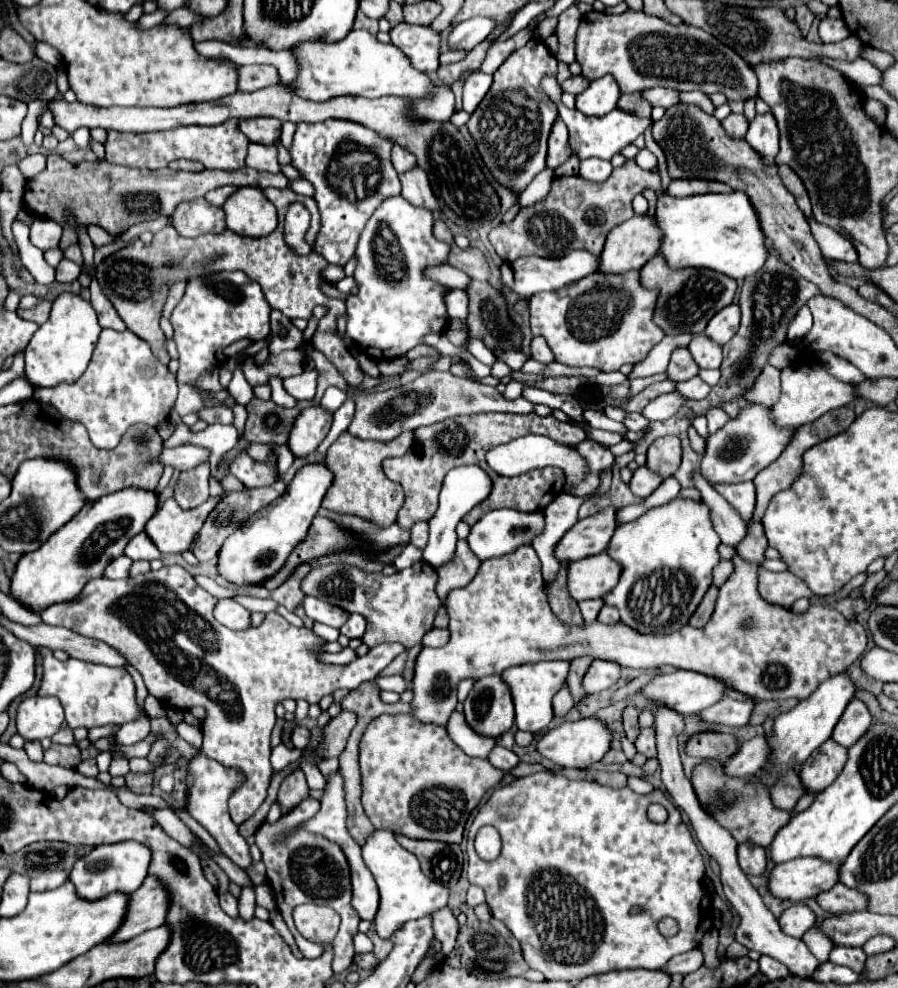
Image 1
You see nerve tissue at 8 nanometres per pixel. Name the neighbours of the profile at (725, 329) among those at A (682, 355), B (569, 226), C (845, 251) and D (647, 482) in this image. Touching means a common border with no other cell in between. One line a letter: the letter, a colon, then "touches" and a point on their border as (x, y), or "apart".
A: apart
B: apart
C: apart
D: apart

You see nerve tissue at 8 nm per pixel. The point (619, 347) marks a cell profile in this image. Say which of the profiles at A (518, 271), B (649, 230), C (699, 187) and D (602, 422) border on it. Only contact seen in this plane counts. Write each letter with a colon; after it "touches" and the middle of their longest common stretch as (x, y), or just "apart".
A: touches (565, 285)
B: touches (619, 272)
C: apart
D: apart

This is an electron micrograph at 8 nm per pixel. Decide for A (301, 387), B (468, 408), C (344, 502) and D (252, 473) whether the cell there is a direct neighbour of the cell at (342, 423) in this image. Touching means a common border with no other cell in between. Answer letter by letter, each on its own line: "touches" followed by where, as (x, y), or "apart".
A: apart
B: touches (353, 415)
C: touches (333, 441)
D: apart

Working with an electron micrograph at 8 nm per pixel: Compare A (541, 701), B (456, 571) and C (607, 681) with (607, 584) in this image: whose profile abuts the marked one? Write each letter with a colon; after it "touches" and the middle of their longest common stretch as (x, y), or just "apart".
A: apart
B: apart
C: apart

